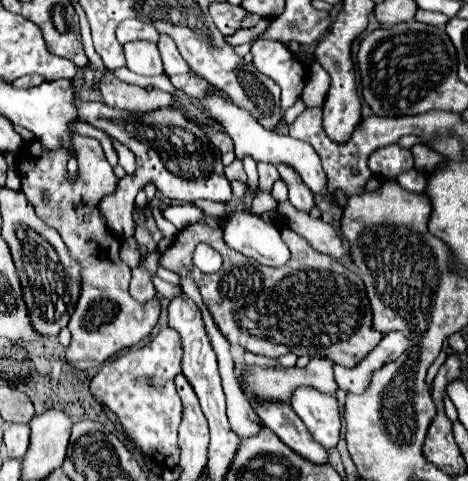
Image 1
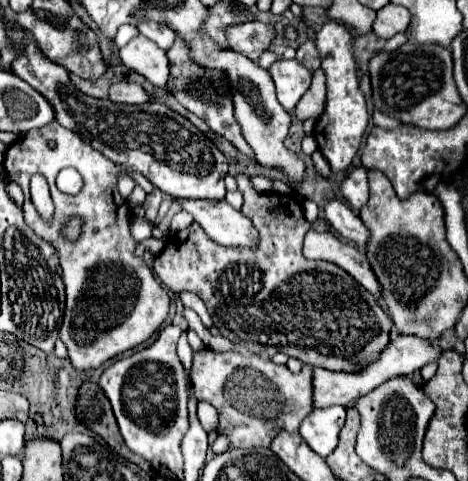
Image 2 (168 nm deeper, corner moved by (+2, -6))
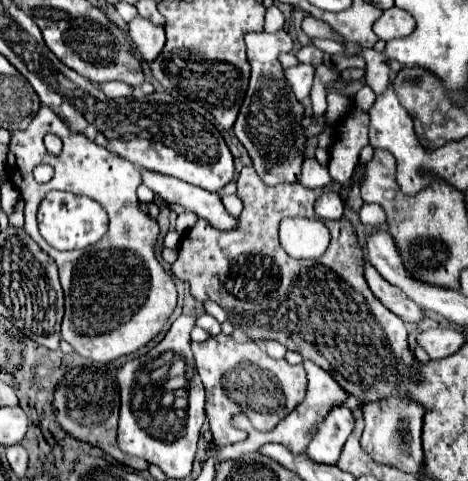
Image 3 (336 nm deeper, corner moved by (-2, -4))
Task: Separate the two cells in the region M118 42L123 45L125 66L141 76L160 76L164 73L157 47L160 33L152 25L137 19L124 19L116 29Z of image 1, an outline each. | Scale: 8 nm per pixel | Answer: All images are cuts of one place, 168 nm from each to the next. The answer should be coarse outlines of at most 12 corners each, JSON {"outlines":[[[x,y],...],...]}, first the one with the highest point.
{"outlines":[[[124,19],[116,29],[122,45],[135,40],[157,43],[160,33],[137,19]],[[157,43],[123,45],[125,66],[141,76],[164,73]]]}

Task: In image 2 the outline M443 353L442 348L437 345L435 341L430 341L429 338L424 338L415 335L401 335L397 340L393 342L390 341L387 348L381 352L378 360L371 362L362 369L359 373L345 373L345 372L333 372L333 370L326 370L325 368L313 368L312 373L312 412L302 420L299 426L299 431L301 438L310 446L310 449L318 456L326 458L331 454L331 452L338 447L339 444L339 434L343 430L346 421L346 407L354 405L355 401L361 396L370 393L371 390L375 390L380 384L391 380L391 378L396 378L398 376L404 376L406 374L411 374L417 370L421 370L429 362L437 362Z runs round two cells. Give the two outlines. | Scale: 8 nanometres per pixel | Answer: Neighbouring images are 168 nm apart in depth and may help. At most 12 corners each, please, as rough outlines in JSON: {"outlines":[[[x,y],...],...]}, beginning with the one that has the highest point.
{"outlines":[[[415,335],[390,341],[359,373],[313,368],[313,409],[350,407],[443,353]],[[346,407],[312,409],[301,438],[326,458],[338,447]]]}

